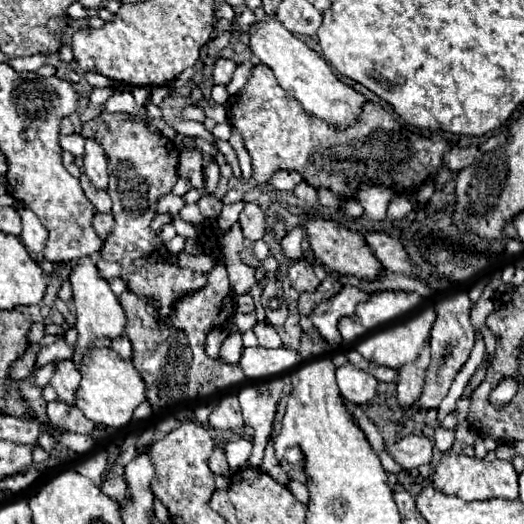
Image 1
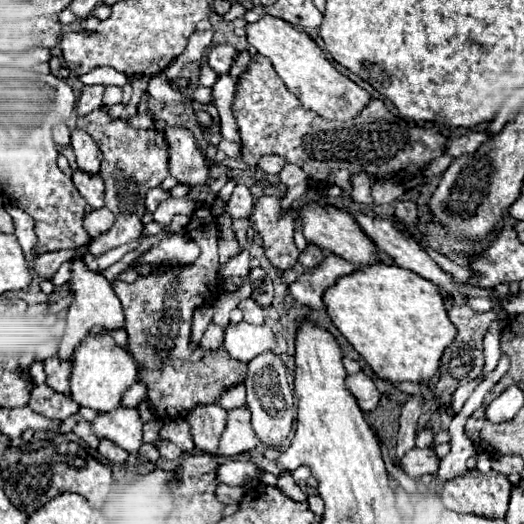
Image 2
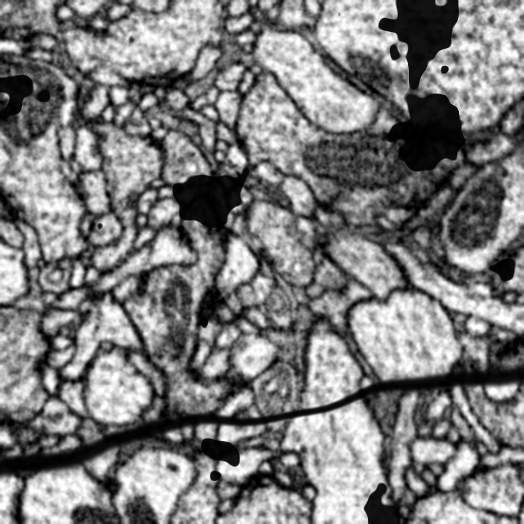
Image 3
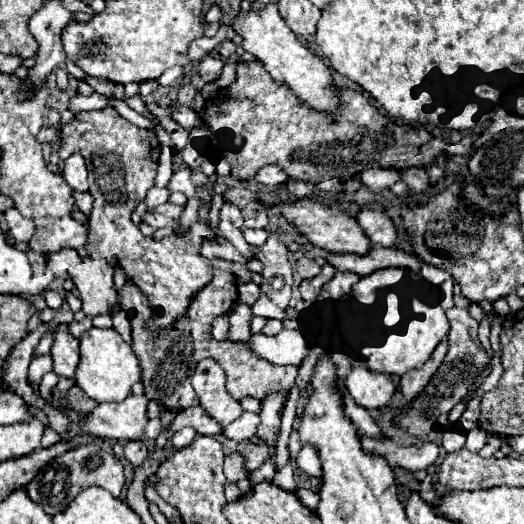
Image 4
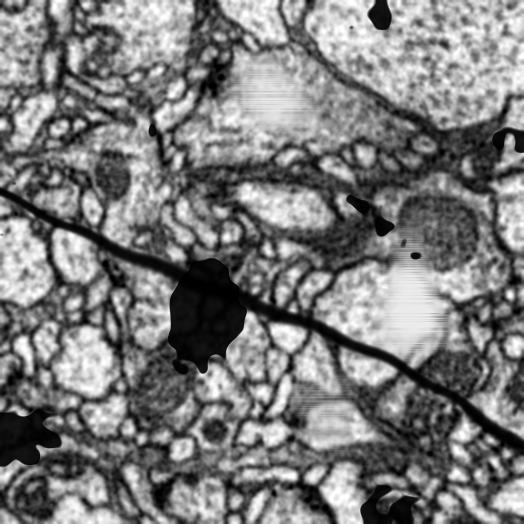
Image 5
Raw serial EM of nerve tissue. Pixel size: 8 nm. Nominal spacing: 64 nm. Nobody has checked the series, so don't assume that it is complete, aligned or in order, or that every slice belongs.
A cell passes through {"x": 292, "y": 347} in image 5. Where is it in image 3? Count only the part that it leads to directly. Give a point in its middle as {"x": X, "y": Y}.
{"x": 251, "y": 356}

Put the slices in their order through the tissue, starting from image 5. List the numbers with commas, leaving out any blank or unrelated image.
5, 4, 1, 2, 3

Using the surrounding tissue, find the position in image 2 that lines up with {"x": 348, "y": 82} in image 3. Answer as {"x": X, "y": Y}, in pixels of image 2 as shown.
{"x": 351, "y": 79}

